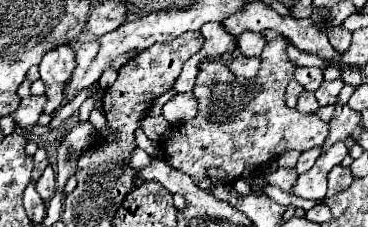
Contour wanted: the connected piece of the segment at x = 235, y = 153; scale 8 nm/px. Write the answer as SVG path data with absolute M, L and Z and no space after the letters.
M281 34L265 44L260 56L261 70L255 80L239 80L219 60L205 60L201 64L193 88L199 100L197 118L173 128L171 136L161 142L165 160L173 168L189 174L193 182L199 182L207 176L207 168L217 166L229 174L227 182L231 184L241 178L245 168L261 170L263 164L279 158L287 150L305 152L325 142L325 134L329 132L327 122L317 114L299 114L285 104L285 88L297 68L285 52L287 44L291 42L285 42Z

